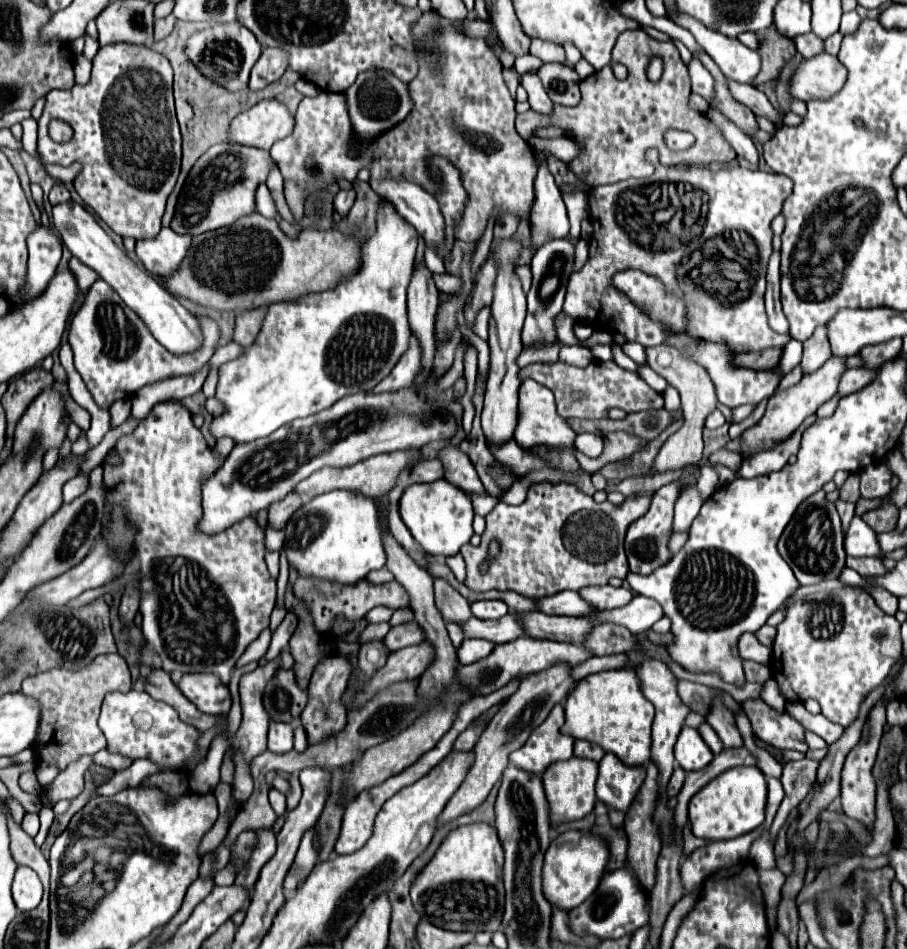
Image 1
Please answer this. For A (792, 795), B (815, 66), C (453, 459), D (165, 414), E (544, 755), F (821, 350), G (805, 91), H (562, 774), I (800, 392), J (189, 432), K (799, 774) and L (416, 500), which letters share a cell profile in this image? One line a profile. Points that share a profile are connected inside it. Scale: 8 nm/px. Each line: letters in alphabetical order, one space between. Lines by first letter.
A K
B G
C
D J
E
F
H
I
L

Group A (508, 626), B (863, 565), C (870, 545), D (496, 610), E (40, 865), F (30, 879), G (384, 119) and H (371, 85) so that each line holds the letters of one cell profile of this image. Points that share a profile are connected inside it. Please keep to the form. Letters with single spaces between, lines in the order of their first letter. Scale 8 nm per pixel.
A
B
C
D
E
F
G H

